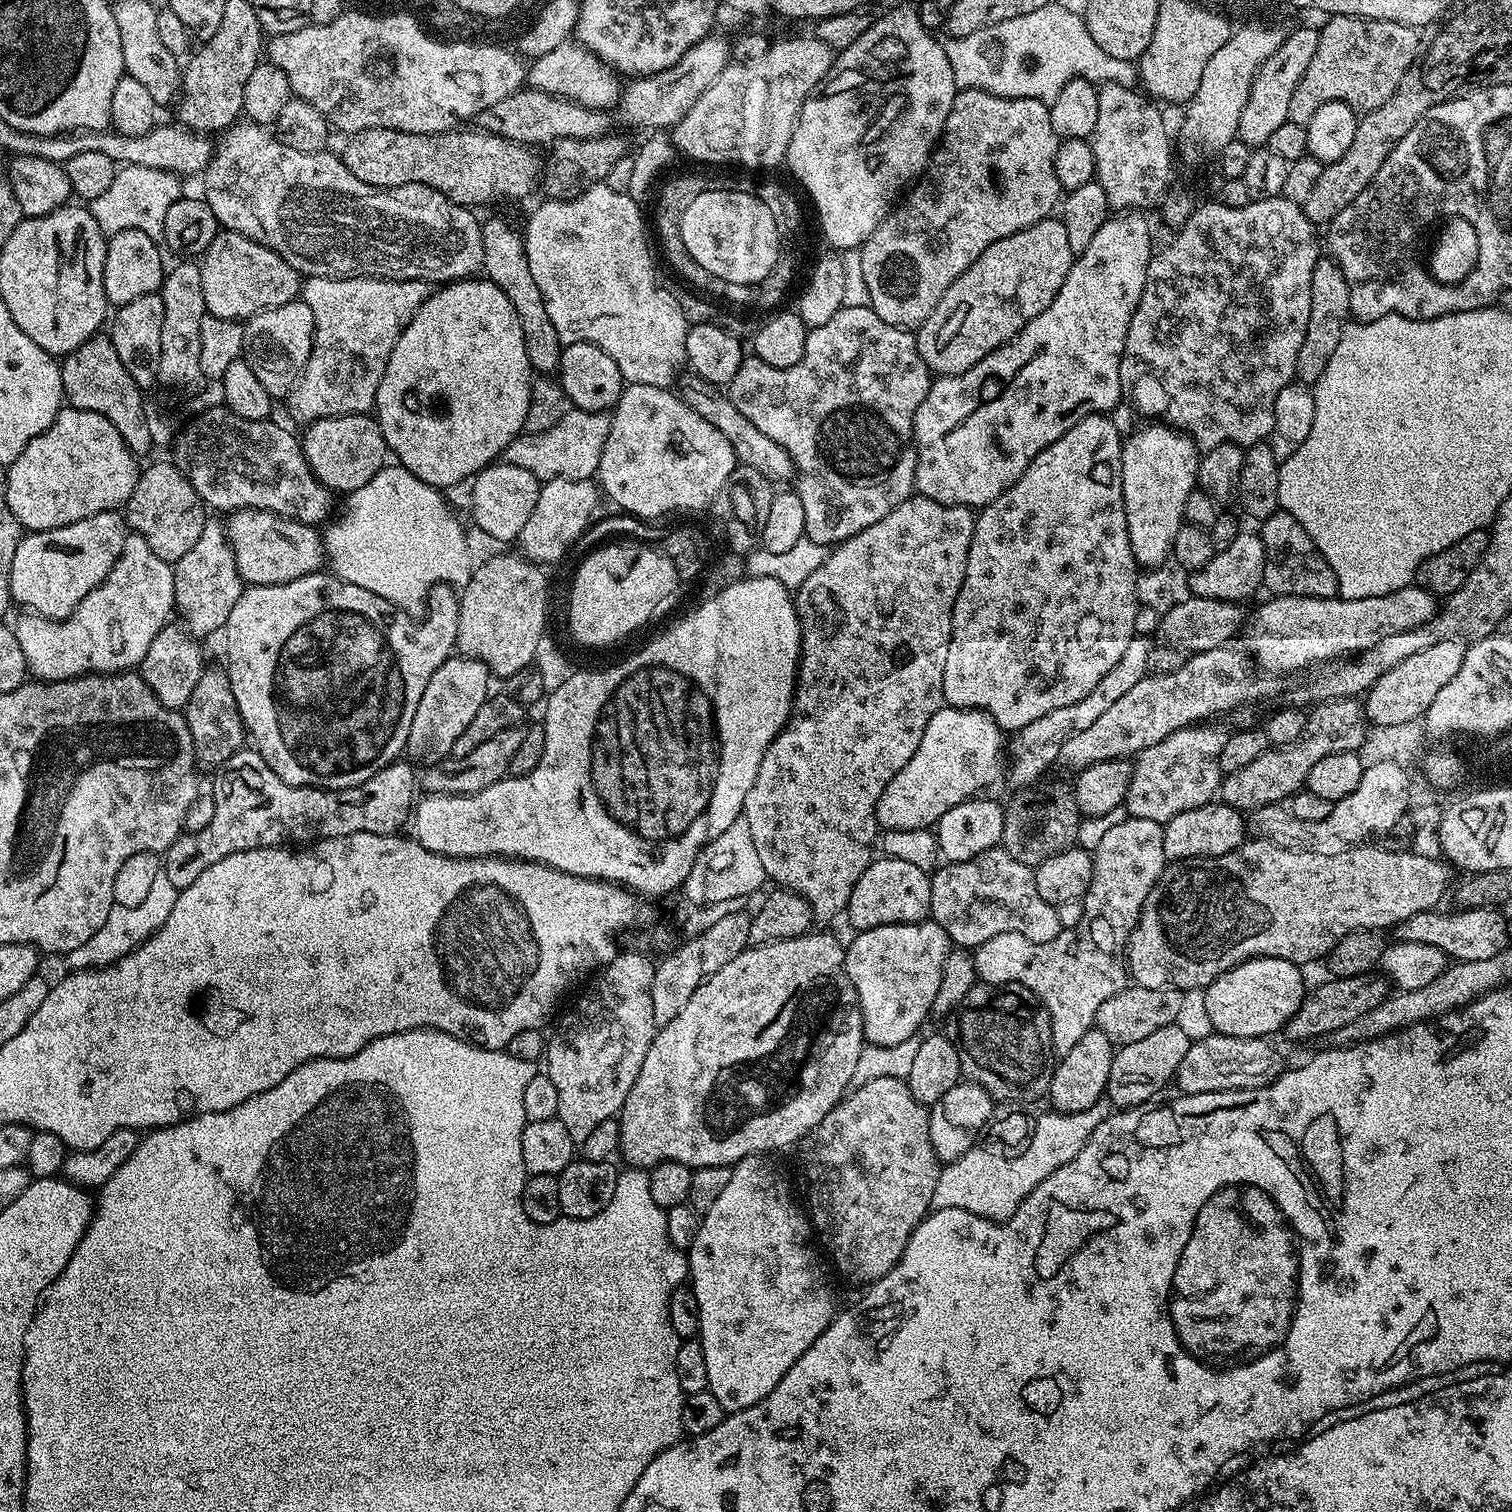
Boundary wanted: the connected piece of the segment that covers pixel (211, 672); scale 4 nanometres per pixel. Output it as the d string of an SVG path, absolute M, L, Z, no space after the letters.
M205 667L194 692L190 694L188 704L182 709L184 721L188 723L190 738L196 747L197 761L204 762L209 756L216 766L225 762L241 751L246 744L244 719L240 716L238 706L234 702L234 690L230 686L230 678L223 667Z

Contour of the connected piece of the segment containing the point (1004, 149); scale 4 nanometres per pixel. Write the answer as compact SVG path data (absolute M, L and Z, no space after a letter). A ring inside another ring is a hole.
M977 88L959 89L952 103L950 114L944 123L940 143L936 145L924 175L915 181L911 191L889 211L882 223L874 230L874 234L868 237L858 249L862 258L862 275L866 278L866 290L870 290L870 306L878 314L878 318L882 318L882 322L890 322L899 328L919 329L920 325L926 322L926 318L930 318L934 306L938 306L942 294L950 290L953 282L980 257L982 250L986 250L986 246L994 246L994 242L1002 238L1010 238L1010 234L1018 234L1020 230L1026 230L1038 222L1049 219L1055 213L1052 212L1055 208L1057 211L1062 200L1058 174L1054 174L1054 154L1058 154L1060 142L1060 136L1054 130L1054 125L1050 123L1050 110L1045 101L1025 96L995 96Z

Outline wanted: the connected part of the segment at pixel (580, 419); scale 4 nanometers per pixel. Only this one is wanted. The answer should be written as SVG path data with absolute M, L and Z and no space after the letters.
M569 407L564 415L550 430L529 432L515 436L502 453L503 463L510 466L522 466L530 470L534 478L547 482L554 478L571 480L592 480L599 473L602 446L610 434L610 419L602 412L587 412L581 408Z

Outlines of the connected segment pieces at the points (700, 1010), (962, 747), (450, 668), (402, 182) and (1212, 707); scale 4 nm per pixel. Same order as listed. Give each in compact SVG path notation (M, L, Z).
M812 930L805 936L790 938L786 941L774 941L772 944L761 944L745 948L734 962L726 962L718 974L714 974L694 994L690 994L690 1002L682 1006L678 1018L663 1025L652 1040L650 1050L646 1050L646 1058L642 1062L642 1070L620 1108L619 1155L628 1159L633 1168L650 1170L655 1164L662 1162L682 1162L693 1170L702 1166L735 1166L747 1156L769 1154L775 1148L784 1148L787 1144L795 1145L813 1132L830 1114L830 1110L844 1099L849 1091L854 1075L854 1066L858 1056L866 1045L864 1039L864 1020L860 1017L860 1005L856 1003L856 988L844 969L846 948L839 944L828 932Z
M939 708L926 722L926 734L922 734L922 742L918 742L918 750L914 750L914 758L894 774L894 778L882 790L882 798L876 803L876 822L881 829L889 828L892 832L916 832L919 828L931 829L954 806L964 800L981 795L987 784L1001 779L1000 755L1006 752L1006 733L1003 728L993 722L987 712L978 712L974 708Z
M459 654L449 655L445 658L442 666L438 666L438 670L434 670L430 682L426 682L426 690L418 702L418 710L414 710L414 722L410 722L406 749L407 759L417 765L436 764L439 760L449 759L452 756L454 742L458 742L462 730L466 730L466 726L470 726L474 714L478 714L478 706L482 706L482 702L487 700L490 695L488 680L490 681L489 670L480 660L469 660L468 657Z
M367 128L361 132L353 132L347 137L348 145L342 151L342 159L346 170L350 170L350 174L354 174L354 178L362 178L362 182L366 182L375 188L397 188L398 186L406 186L407 184L421 184L422 186L430 186L434 190L438 190L447 200L452 200L456 204L465 206L476 206L472 204L492 204L495 200L520 200L523 196L528 196L532 191L537 191L538 181L542 176L542 160L536 157L531 147L527 144L519 144L513 140L507 140L501 136L495 136L492 132L483 130L475 130L476 132L460 132L464 130L449 130L446 132L399 132L398 130L390 130L389 128Z
M1225 646L1206 650L1189 655L1185 665L1174 673L1158 673L1156 675L1147 674L1140 682L1135 683L1129 691L1119 698L1110 710L1103 712L1095 723L1091 723L1086 730L1071 734L1062 743L1059 767L1089 768L1098 762L1107 760L1123 760L1135 757L1143 748L1158 746L1170 734L1174 734L1180 728L1191 728L1206 722L1210 716L1220 716L1230 714L1235 708L1255 705L1255 700L1260 700L1263 696L1272 696L1279 690L1280 684L1275 675L1265 674L1257 670L1247 651L1239 652L1234 646Z

